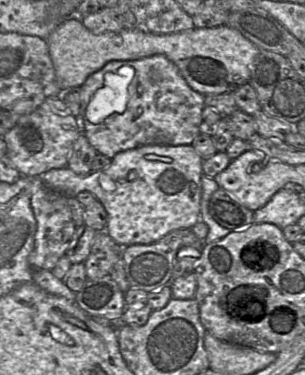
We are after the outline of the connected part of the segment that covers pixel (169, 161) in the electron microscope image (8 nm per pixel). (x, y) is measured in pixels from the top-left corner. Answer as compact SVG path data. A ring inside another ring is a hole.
M148 145L125 150L111 159L106 168L86 175L78 175L67 166L51 169L40 175L50 189L65 196L76 197L80 192L91 192L102 203L107 212L105 232L120 246L152 244L168 233L178 229L191 229L200 221L200 201L202 196L203 159L190 145Z

